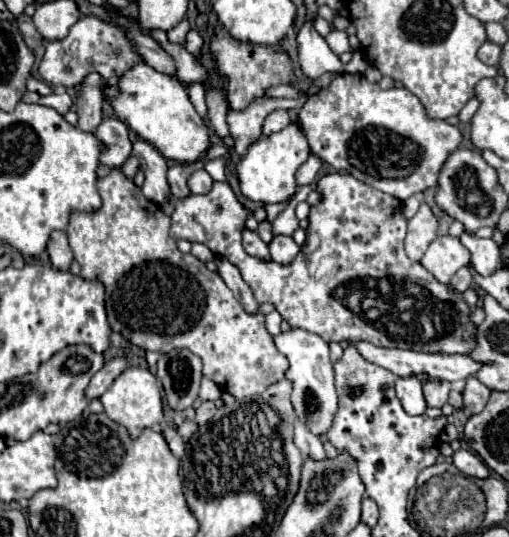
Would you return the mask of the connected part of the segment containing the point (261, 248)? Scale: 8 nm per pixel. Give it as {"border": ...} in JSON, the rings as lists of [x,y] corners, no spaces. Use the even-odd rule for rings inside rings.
{"border":[[[244,228],[244,250],[252,256],[258,256],[262,260],[270,260],[270,254],[268,254],[268,244],[262,242],[262,238],[258,236],[258,232],[254,230],[248,230]]]}

